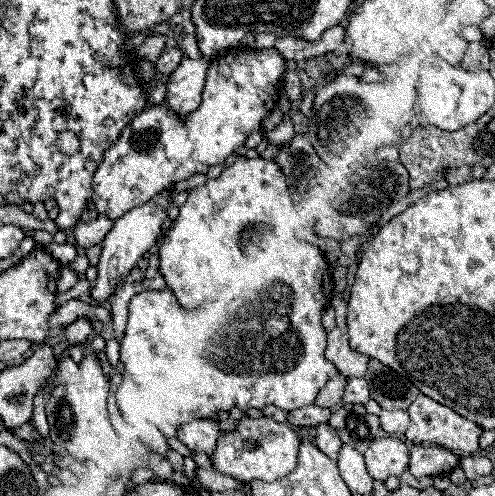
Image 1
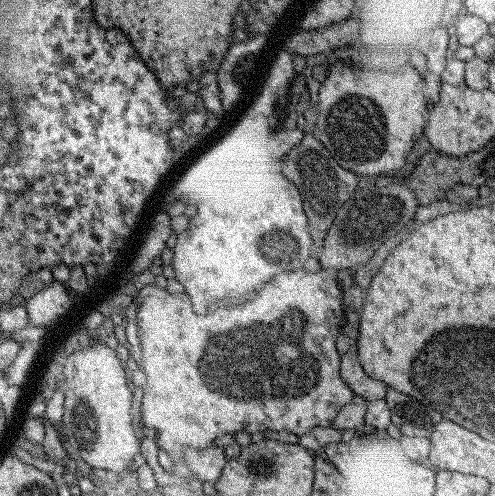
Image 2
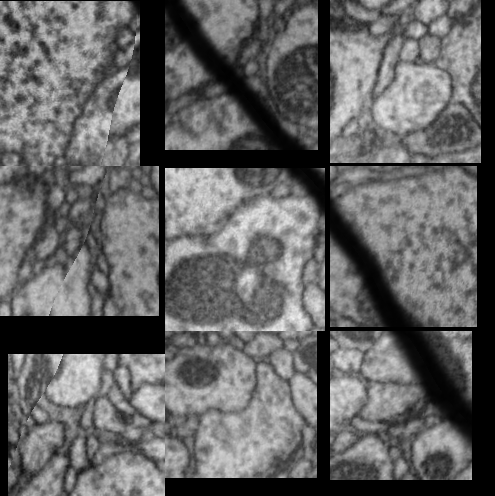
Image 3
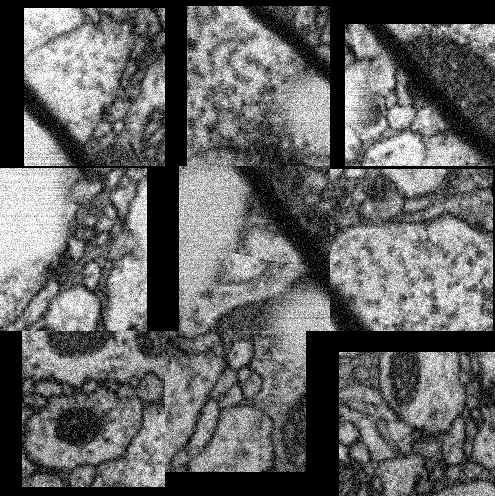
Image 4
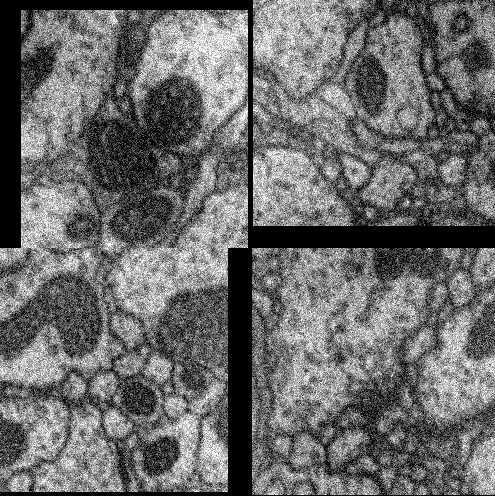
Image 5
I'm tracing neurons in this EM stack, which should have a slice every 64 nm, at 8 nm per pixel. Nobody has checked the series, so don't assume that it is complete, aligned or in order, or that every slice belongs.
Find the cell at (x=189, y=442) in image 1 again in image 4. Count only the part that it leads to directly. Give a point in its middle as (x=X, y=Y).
(x=488, y=451)

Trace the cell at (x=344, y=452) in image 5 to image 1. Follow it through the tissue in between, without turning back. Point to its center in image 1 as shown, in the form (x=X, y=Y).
(x=4, y=240)

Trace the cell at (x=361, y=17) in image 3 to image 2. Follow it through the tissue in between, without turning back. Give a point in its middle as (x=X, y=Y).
(x=434, y=46)

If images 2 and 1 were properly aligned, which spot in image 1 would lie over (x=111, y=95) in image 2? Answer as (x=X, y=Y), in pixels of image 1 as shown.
(x=83, y=30)

